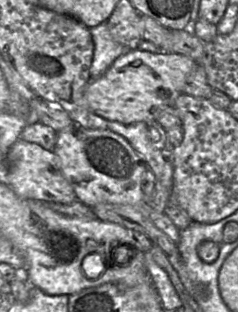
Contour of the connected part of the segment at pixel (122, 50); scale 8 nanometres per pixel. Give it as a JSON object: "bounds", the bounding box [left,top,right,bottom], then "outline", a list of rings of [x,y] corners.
{"bounds":[89,22,128,79],"outline":[[[106,22],[89,29],[94,43],[90,76],[95,79],[101,76],[117,58],[127,53],[128,49],[112,38]]]}

